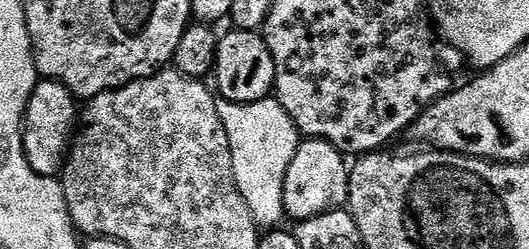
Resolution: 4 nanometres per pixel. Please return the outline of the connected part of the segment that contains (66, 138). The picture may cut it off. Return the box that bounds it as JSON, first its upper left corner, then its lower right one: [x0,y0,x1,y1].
[23,80,77,178]

